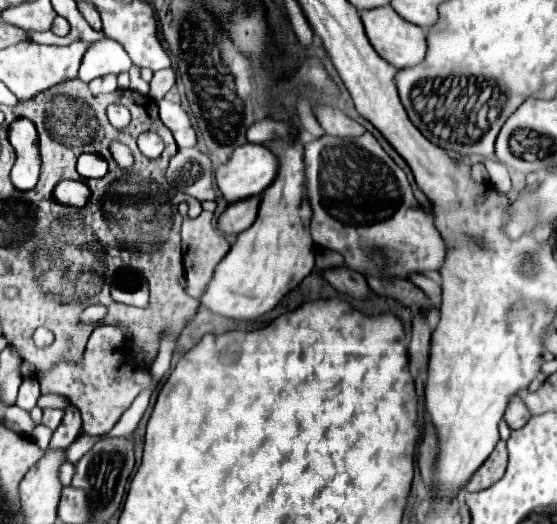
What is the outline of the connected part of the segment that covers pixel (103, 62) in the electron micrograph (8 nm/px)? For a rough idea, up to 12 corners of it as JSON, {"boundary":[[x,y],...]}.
{"boundary":[[111,38],[87,48],[77,78],[129,72],[133,62]]}

